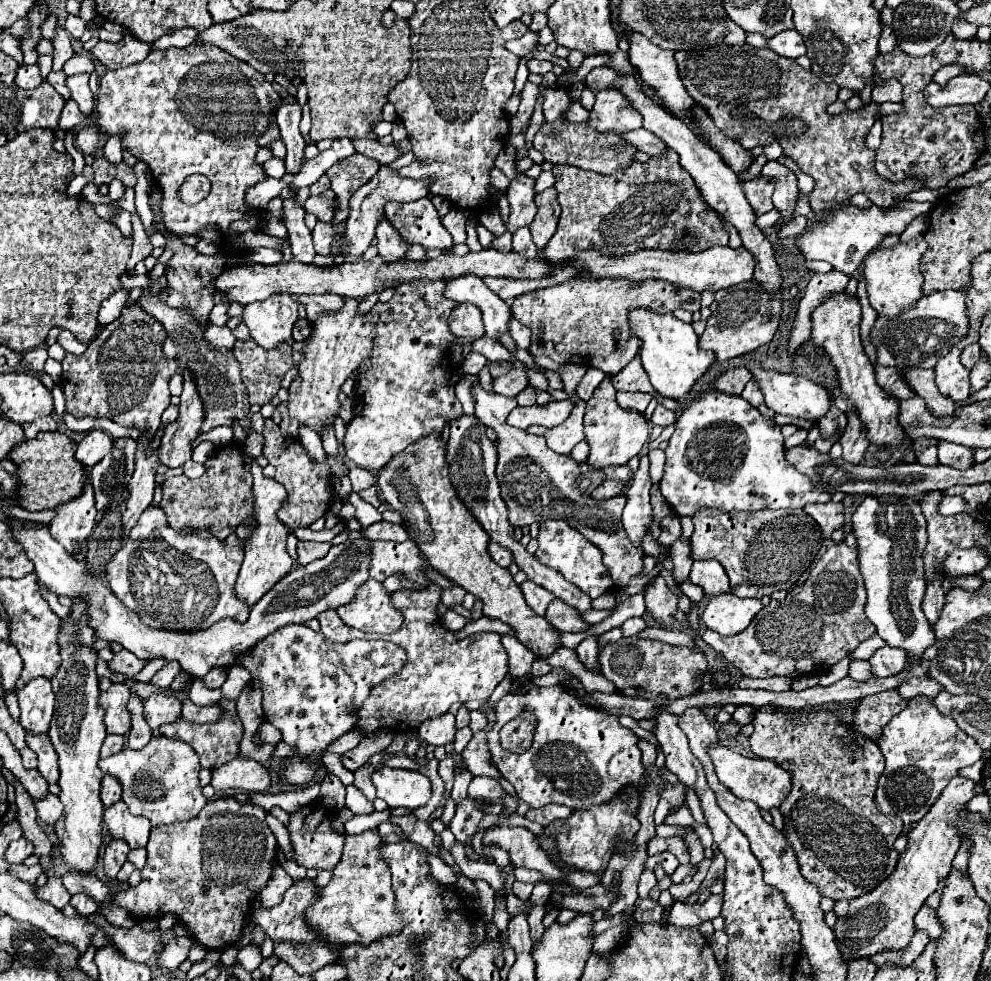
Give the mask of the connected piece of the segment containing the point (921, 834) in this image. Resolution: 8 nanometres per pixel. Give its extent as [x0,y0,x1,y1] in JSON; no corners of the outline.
[834,777,974,961]

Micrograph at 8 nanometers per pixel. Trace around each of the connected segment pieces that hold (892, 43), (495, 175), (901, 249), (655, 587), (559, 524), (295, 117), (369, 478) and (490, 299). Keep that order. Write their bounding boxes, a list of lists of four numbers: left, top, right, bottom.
[[878,25,897,53],[490,168,510,190],[864,235,928,317],[644,575,678,625],[534,521,614,599],[276,101,306,175],[350,467,374,493],[444,273,510,339]]

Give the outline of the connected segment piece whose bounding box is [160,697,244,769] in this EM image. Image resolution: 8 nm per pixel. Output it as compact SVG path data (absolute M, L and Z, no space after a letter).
M220 699L218 701L220 709L222 709L222 717L216 721L216 723L188 723L184 719L178 719L174 723L168 723L168 725L162 725L160 727L160 733L164 737L172 737L172 739L182 739L186 741L200 757L200 765L204 769L216 769L216 767L206 767L206 765L224 765L232 759L238 757L238 751L240 751L240 741L242 741L242 723L240 723L240 717L236 713L236 701L230 701L230 699Z

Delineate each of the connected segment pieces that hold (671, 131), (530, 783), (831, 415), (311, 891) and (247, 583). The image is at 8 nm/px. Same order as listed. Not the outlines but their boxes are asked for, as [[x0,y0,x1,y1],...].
[[586,67,782,293],[488,685,646,811],[818,387,846,437],[252,879,320,943],[236,463,294,607]]

